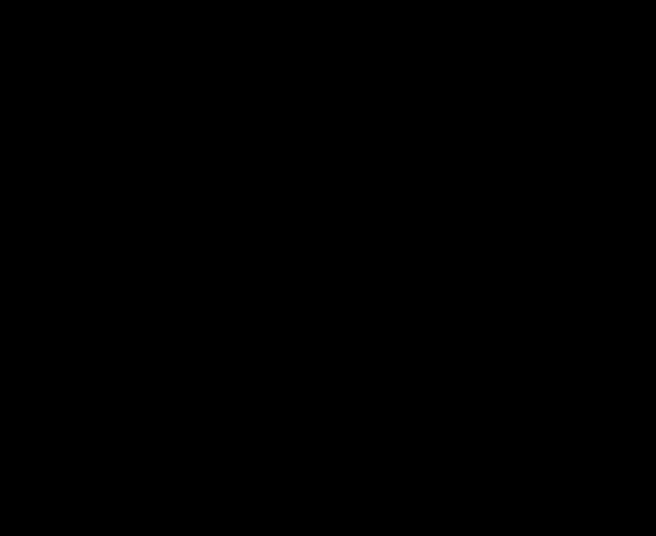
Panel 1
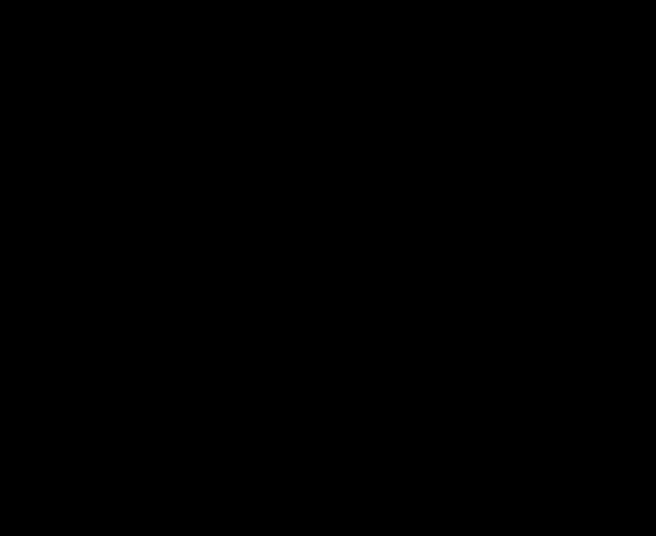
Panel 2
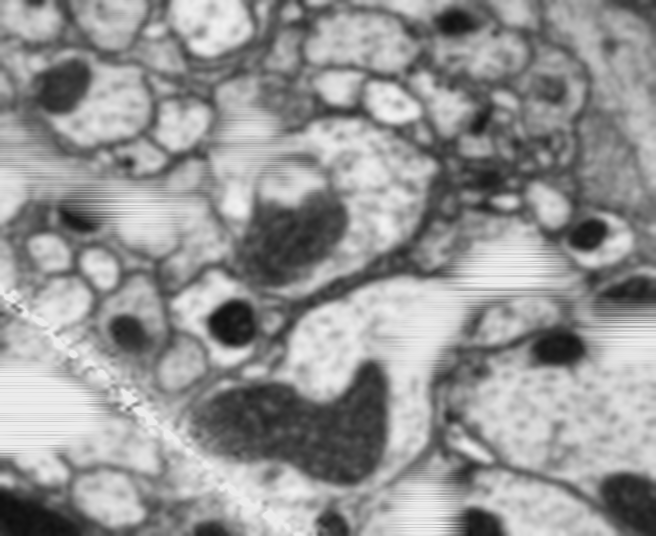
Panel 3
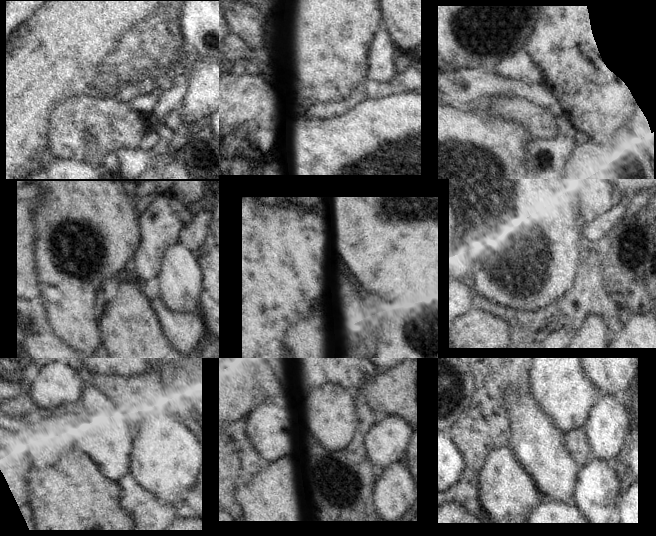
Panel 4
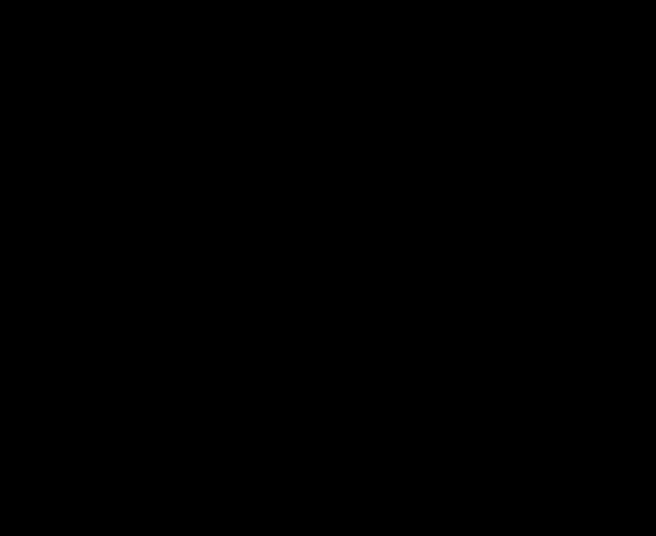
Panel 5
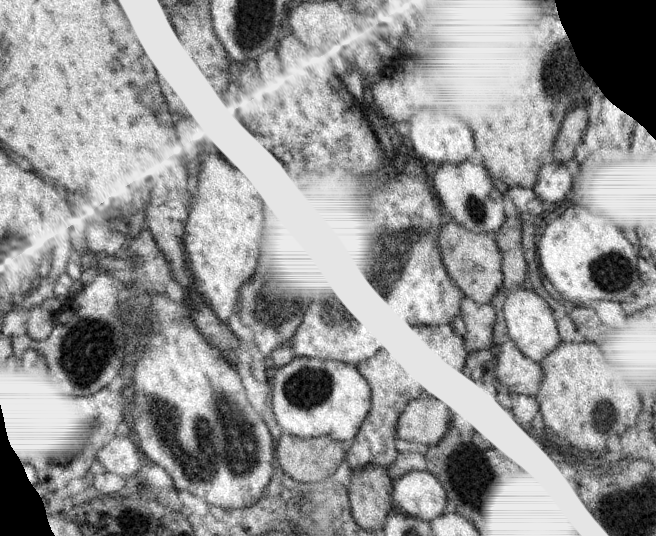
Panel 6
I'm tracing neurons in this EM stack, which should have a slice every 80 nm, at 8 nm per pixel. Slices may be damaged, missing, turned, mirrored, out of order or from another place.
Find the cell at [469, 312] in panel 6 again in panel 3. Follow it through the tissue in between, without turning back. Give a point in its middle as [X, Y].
[186, 177]

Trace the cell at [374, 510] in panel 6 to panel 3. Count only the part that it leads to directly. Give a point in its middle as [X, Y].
[134, 319]

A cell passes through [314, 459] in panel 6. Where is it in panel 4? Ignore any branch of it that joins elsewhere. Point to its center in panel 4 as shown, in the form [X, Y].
[477, 330]

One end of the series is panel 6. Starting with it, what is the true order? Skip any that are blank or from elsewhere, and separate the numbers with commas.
6, 3, 4

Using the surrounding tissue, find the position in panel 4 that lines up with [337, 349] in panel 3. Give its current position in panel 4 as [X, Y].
[399, 242]

